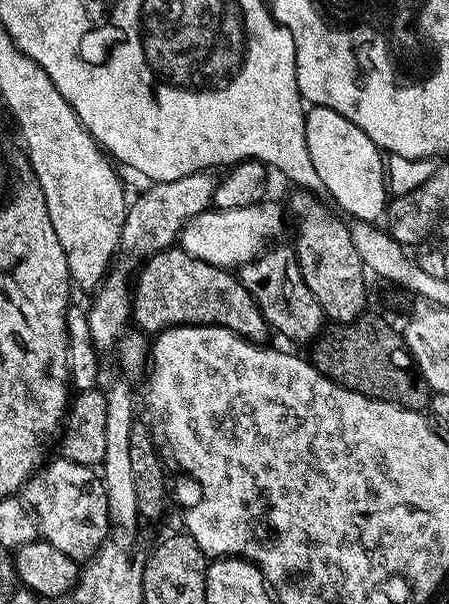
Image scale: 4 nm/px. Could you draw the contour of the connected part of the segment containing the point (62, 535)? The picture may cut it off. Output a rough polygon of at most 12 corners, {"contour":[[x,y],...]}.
{"contour":[[44,463],[21,496],[38,535],[90,560],[112,522],[92,465]]}

